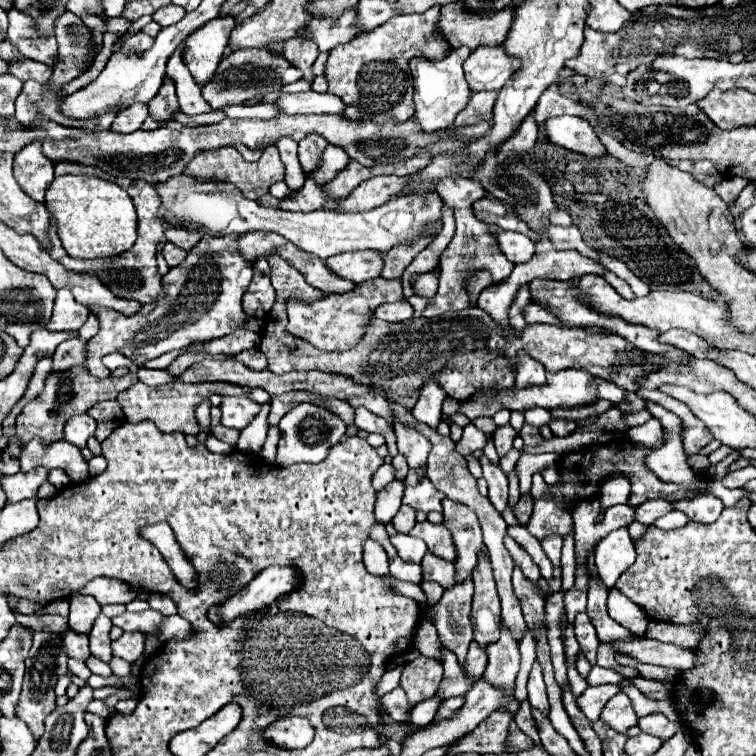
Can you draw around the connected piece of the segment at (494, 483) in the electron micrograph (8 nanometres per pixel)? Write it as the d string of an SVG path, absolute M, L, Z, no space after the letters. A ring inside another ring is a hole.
M486 456L480 458L480 464L484 470L484 478L488 482L488 500L498 512L502 512L508 506L508 478L498 466L490 464Z

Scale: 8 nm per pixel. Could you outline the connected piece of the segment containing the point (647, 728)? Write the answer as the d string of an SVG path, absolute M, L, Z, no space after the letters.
M656 712L656 714L648 714L644 718L640 718L638 722L640 730L646 732L646 734L652 734L652 736L658 736L662 740L668 740L676 730L682 730L682 724L680 722L670 722L664 714Z

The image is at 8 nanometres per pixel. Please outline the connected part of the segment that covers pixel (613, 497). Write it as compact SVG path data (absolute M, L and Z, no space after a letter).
M610 476L602 482L600 488L600 504L604 508L612 504L624 504L630 498L630 480L626 476Z

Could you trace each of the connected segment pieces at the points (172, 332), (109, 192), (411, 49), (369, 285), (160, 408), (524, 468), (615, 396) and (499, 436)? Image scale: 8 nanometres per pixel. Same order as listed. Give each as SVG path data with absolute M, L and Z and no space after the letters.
M202 234L200 242L188 252L186 260L170 268L170 272L162 278L164 298L150 306L142 306L134 316L124 316L120 312L112 312L110 308L92 306L90 312L98 316L100 330L86 344L86 368L90 368L90 372L98 378L106 378L110 376L110 370L104 368L102 358L112 352L120 352L142 366L150 358L158 358L160 354L172 350L182 350L196 340L220 338L232 334L238 328L260 332L262 322L242 310L242 294L252 280L252 264L238 250L240 238L242 236L236 234Z
M56 176L46 190L46 206L56 218L58 236L72 258L106 258L126 252L136 240L136 208L126 190L96 176Z
M432 6L430 10L421 14L402 14L392 16L388 22L378 26L374 32L366 36L356 36L354 40L336 46L326 64L326 78L328 78L328 92L342 98L346 104L344 118L346 120L370 120L374 124L396 122L402 124L414 114L412 104L412 74L408 68L410 58L424 56L442 60L450 54L444 40L434 36L434 20L438 20L440 6Z
M376 278L358 284L358 288L346 294L330 294L314 304L303 303L296 298L290 298L287 303L288 326L292 334L302 336L310 344L322 350L350 350L364 336L366 320L374 314L374 310L384 302L398 302L402 296L400 280Z
M136 382L128 390L122 390L118 394L118 402L122 404L124 416L128 422L142 422L150 420L156 424L162 432L182 432L182 434L198 434L198 422L194 416L194 408L202 402L202 398L208 398L210 394L222 394L222 396L246 396L246 392L254 392L252 388L242 388L238 384L184 384L184 382L170 382L162 386L146 386L142 382Z
M522 452L518 462L516 462L516 476L520 480L520 492L522 494L528 494L530 492L530 486L532 486L532 476L536 472L542 472L544 468L558 468L560 464L560 456L558 454L550 454L550 452L544 452L544 454L528 454L528 452Z
M594 378L594 380L598 380L598 396L600 396L600 398L610 400L610 402L614 402L614 404L626 400L626 390L618 388L616 384L612 384L612 382L608 382L608 380L602 380L602 378Z
M508 424L508 426L502 426L502 428L496 428L492 440L494 440L494 446L496 446L496 452L498 456L506 456L510 450L512 450L512 442L514 438L518 436L518 432Z

